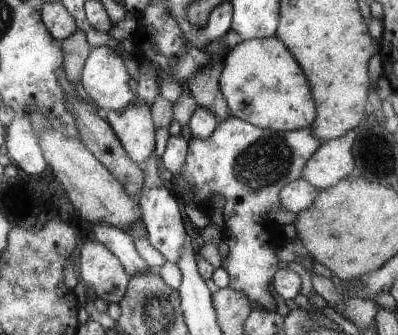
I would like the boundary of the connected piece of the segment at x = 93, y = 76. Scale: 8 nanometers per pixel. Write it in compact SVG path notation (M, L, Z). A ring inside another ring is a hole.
M109 46L94 48L84 64L79 82L86 94L102 110L120 111L136 101L135 90L128 86L130 74L126 74L126 66L117 51Z

